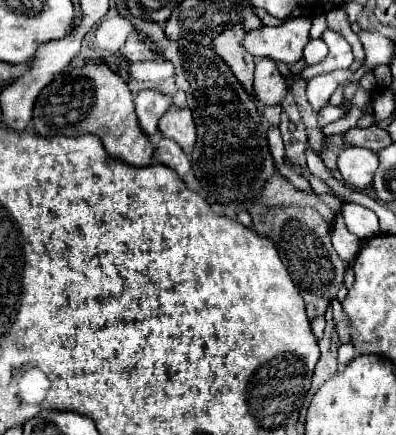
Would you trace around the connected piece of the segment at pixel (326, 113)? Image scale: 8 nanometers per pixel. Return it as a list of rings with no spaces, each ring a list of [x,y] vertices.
[[[325,105],[321,109],[321,113],[317,113],[317,121],[319,121],[319,129],[323,129],[325,125],[337,121],[339,117],[343,117],[347,111],[343,111],[341,107],[333,107],[333,105]]]

